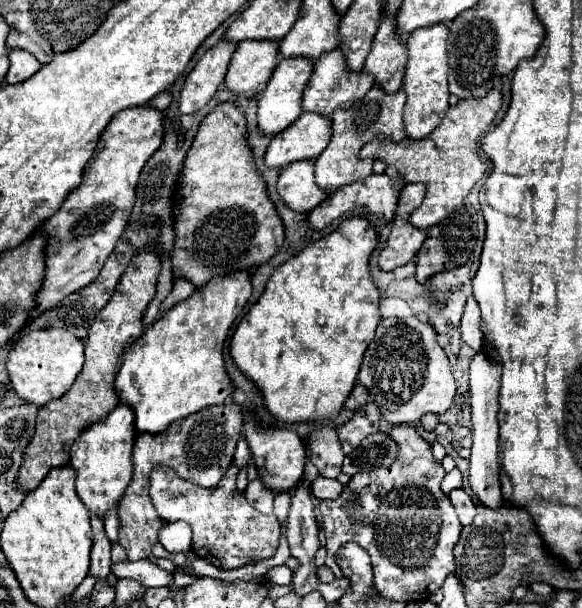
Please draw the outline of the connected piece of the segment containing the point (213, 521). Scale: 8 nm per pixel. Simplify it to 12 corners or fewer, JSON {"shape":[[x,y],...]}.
{"shape":[[230,464],[200,488],[168,466],[150,474],[164,522],[192,528],[192,550],[220,570],[274,556],[276,516],[236,490]]}

